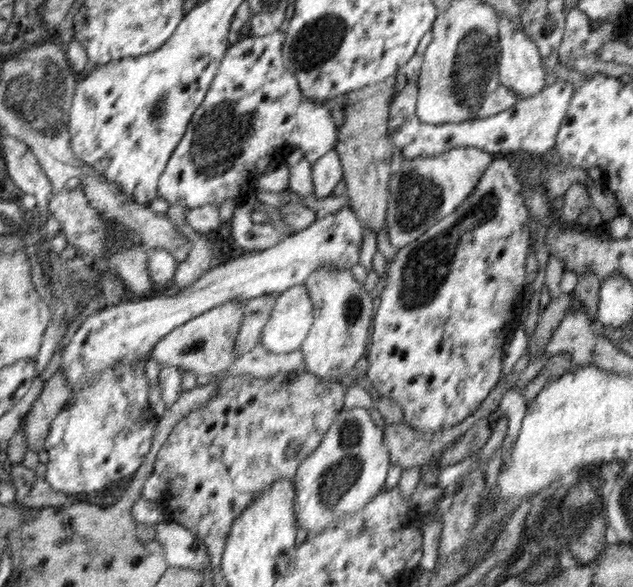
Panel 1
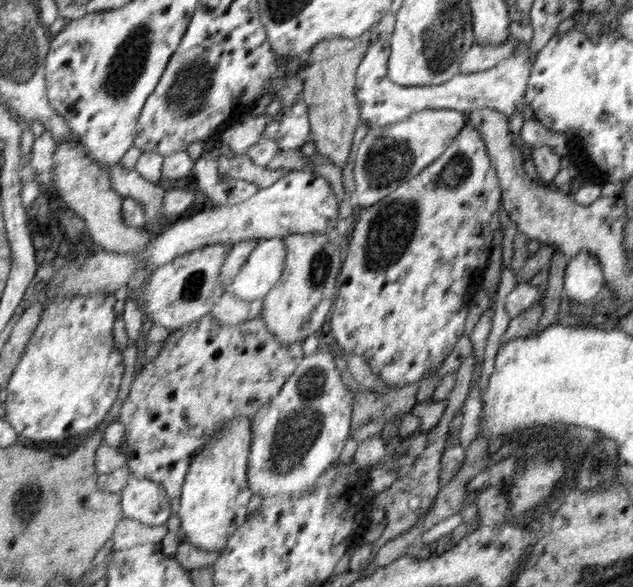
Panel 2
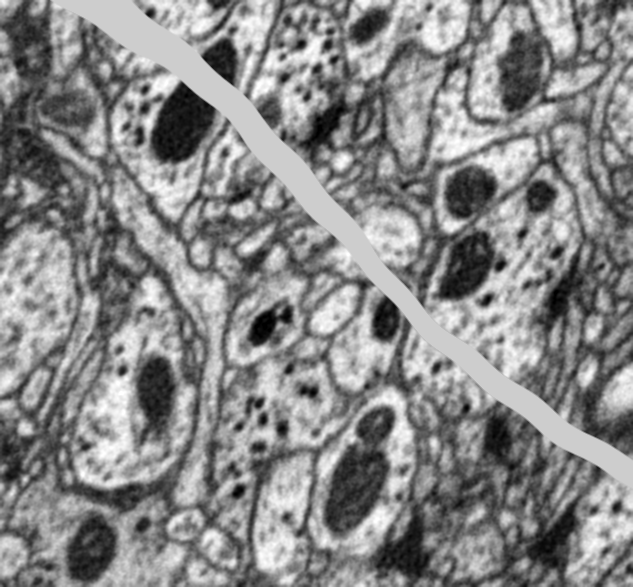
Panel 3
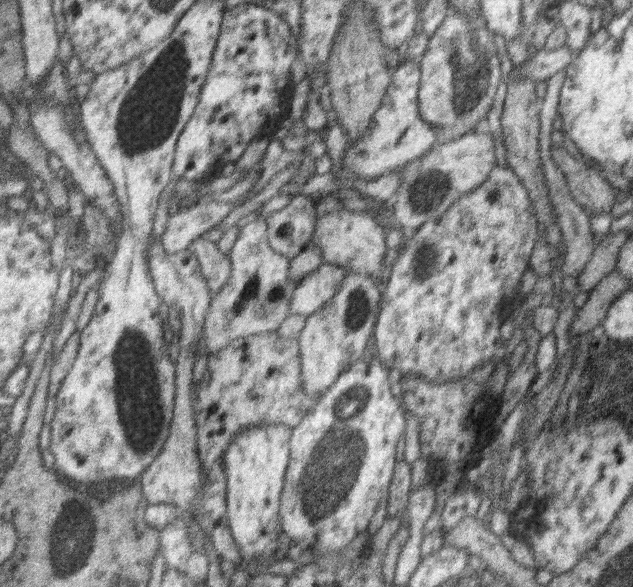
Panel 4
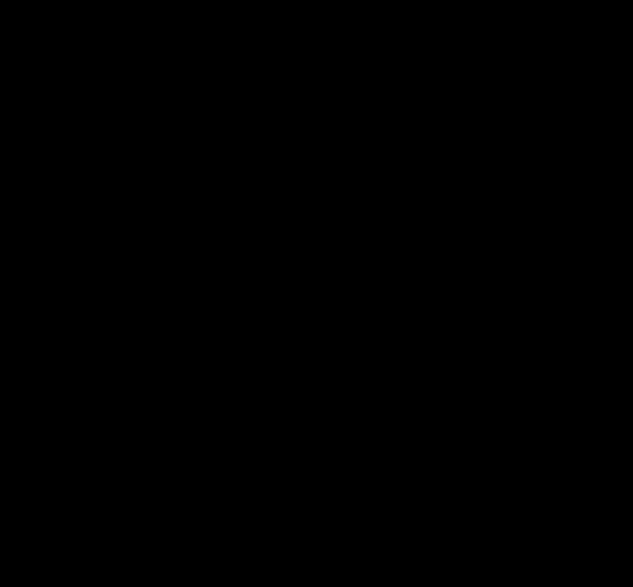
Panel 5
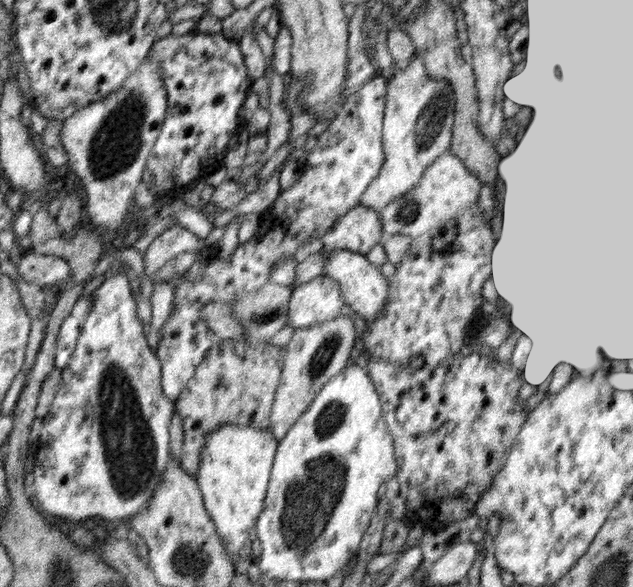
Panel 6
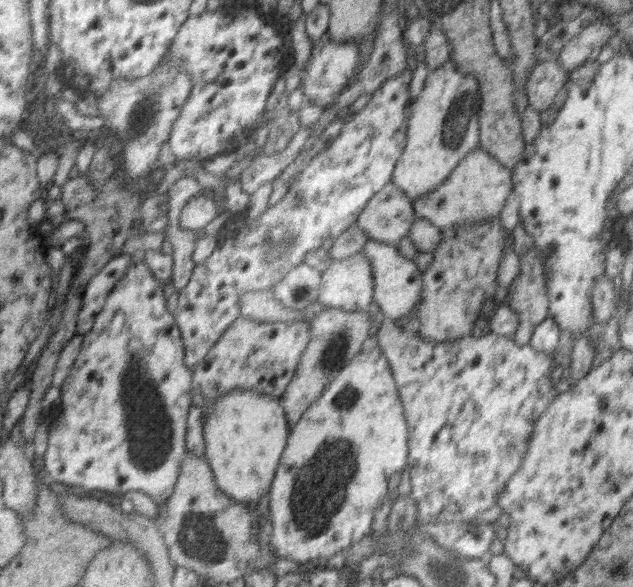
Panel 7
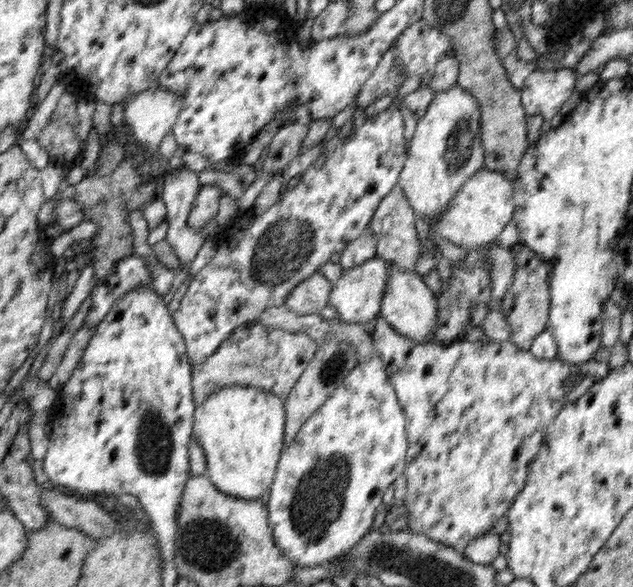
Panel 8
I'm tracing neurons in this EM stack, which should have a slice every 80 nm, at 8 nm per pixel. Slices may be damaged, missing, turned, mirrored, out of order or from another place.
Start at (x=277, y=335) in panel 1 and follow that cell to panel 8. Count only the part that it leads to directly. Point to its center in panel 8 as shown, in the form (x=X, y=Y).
(x=358, y=296)

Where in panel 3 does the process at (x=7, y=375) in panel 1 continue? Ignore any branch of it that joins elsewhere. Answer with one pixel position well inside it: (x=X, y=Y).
(x=33, y=396)

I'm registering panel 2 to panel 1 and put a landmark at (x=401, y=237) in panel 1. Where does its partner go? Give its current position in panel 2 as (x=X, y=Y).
(x=369, y=194)

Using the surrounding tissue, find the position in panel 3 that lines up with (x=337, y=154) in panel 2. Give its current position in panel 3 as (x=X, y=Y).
(x=417, y=181)

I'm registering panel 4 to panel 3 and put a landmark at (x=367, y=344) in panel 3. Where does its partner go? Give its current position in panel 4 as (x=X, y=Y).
(x=340, y=327)

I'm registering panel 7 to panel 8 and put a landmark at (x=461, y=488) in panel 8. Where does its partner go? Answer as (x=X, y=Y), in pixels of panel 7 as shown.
(x=461, y=478)

